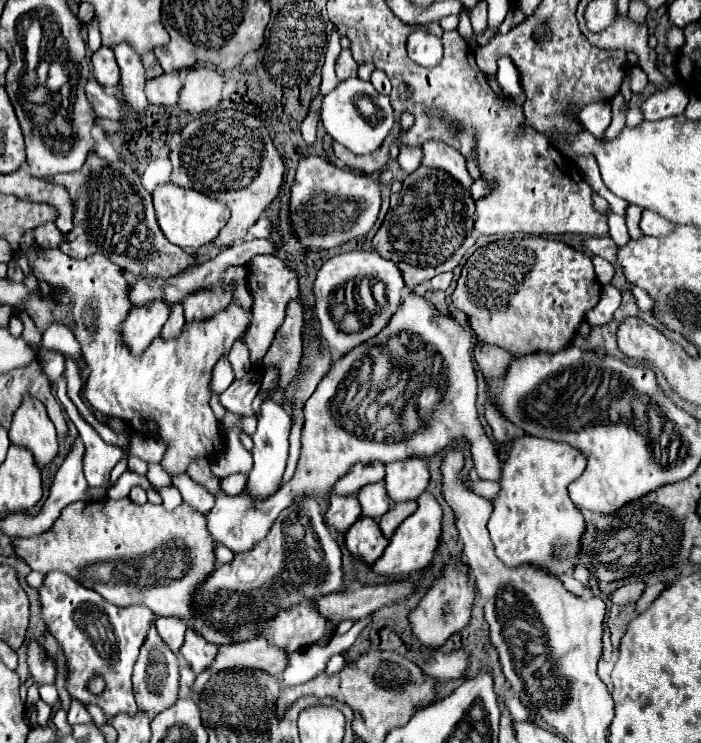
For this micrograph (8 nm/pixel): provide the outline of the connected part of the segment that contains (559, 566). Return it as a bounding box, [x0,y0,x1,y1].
[487,434,587,578]

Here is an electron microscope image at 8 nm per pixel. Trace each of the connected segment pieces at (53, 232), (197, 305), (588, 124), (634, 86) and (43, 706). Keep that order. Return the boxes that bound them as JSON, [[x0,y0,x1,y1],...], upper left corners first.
[[33,222,63,248],[183,285,234,322],[575,102,611,138],[631,66,647,94],[36,699,52,727]]

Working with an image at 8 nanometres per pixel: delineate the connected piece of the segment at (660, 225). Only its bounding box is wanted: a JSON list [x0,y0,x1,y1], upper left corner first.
[639,210,677,236]

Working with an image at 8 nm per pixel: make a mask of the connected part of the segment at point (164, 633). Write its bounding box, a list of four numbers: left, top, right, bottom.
[155,618,187,654]

